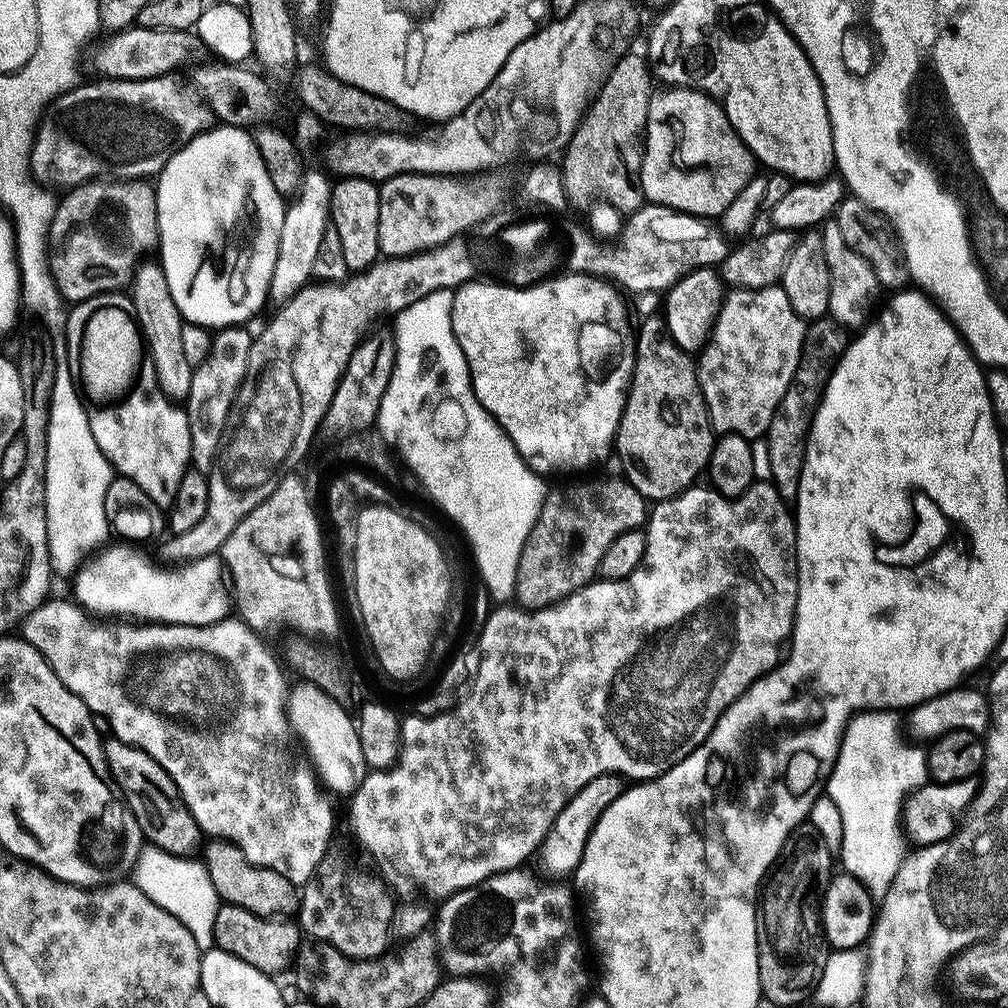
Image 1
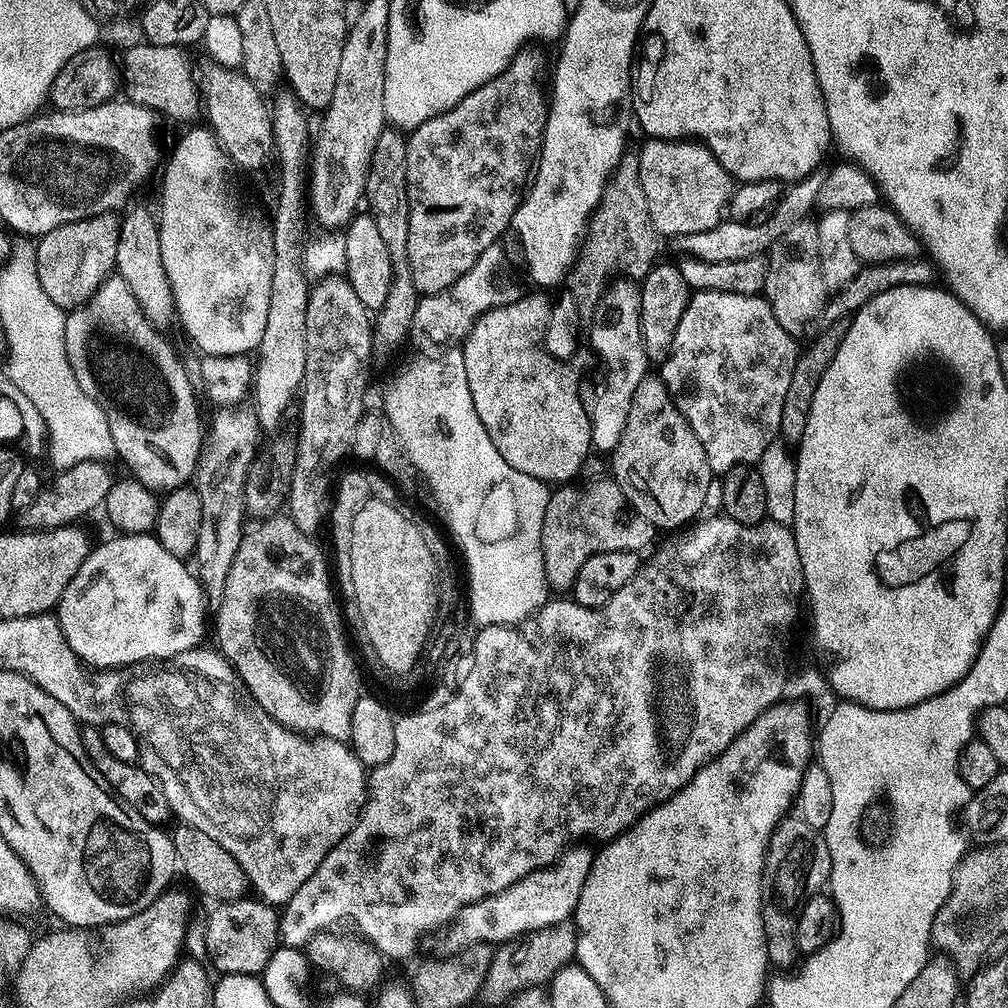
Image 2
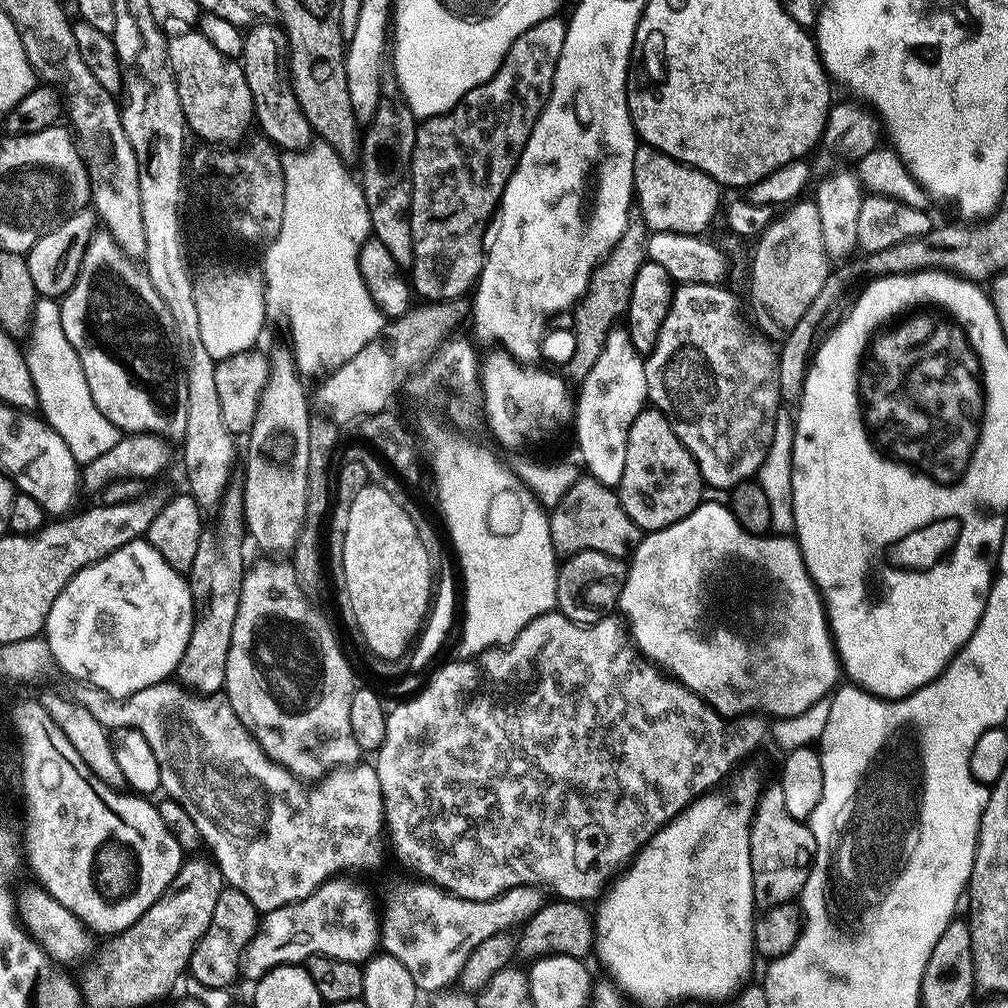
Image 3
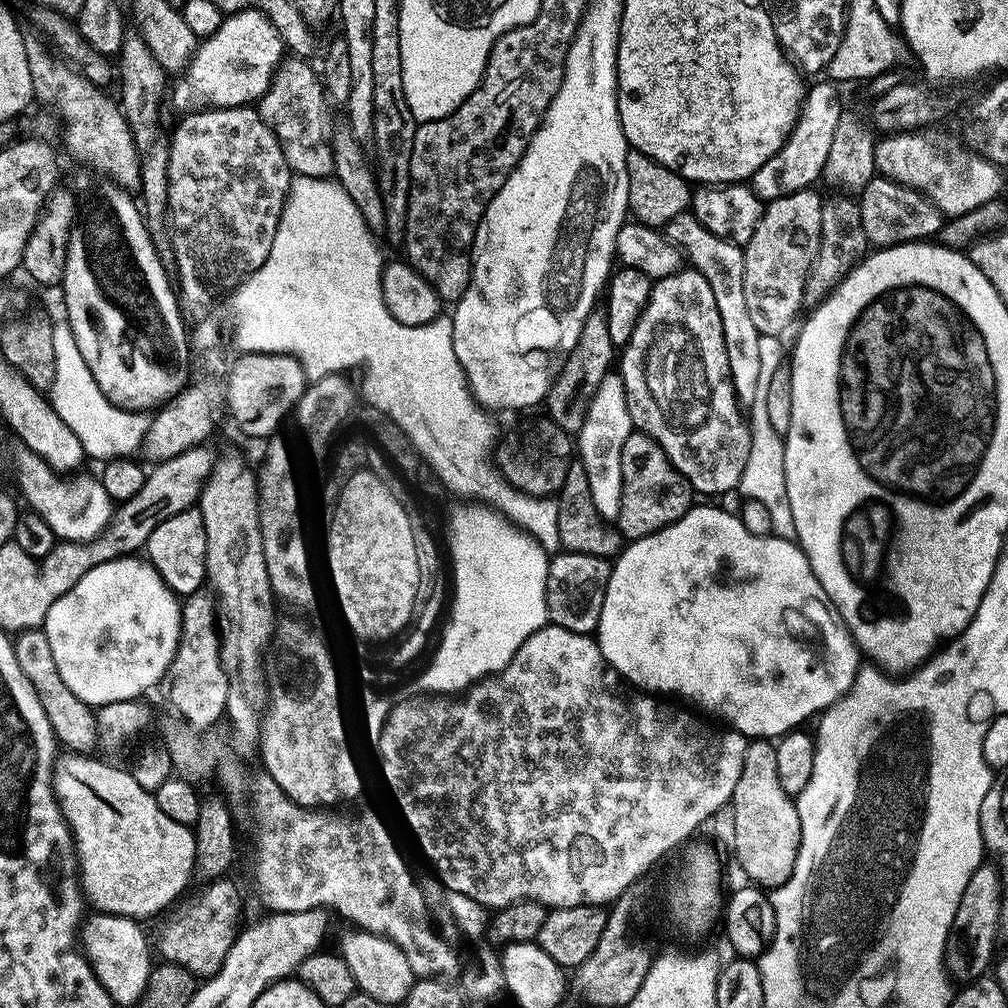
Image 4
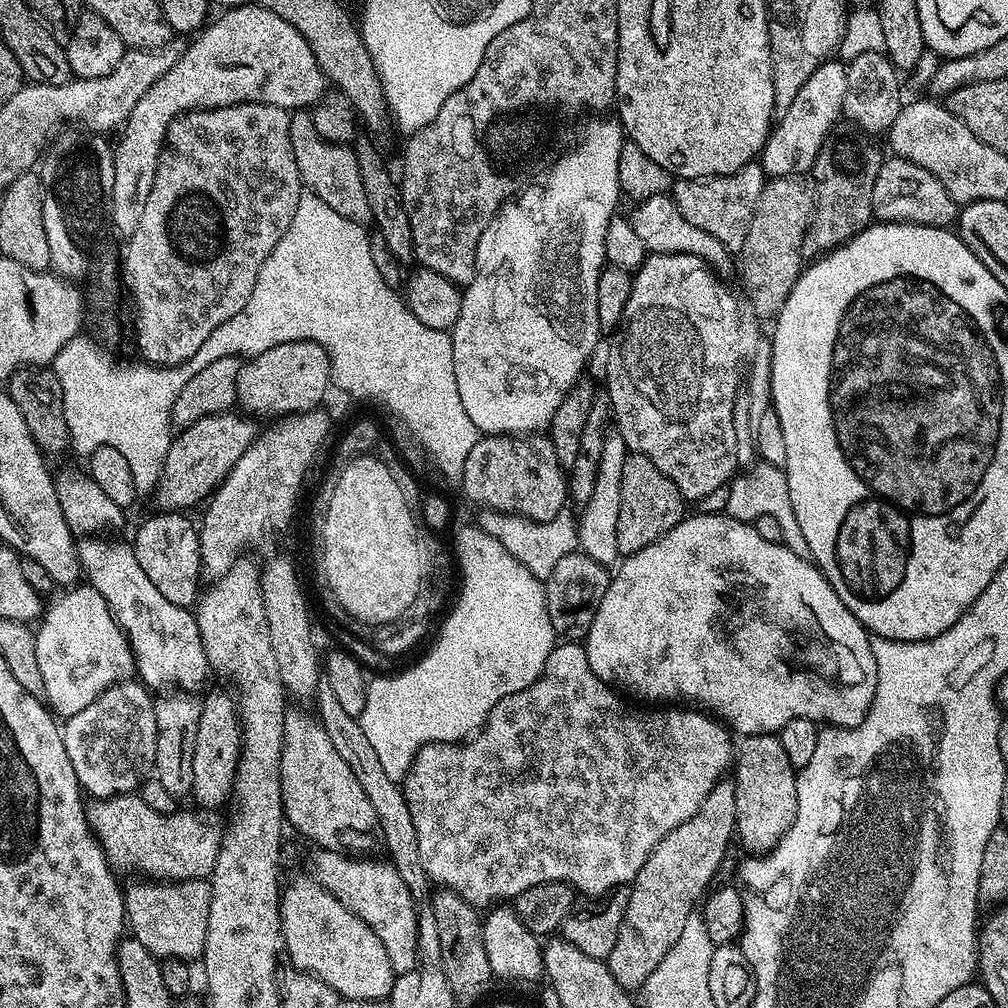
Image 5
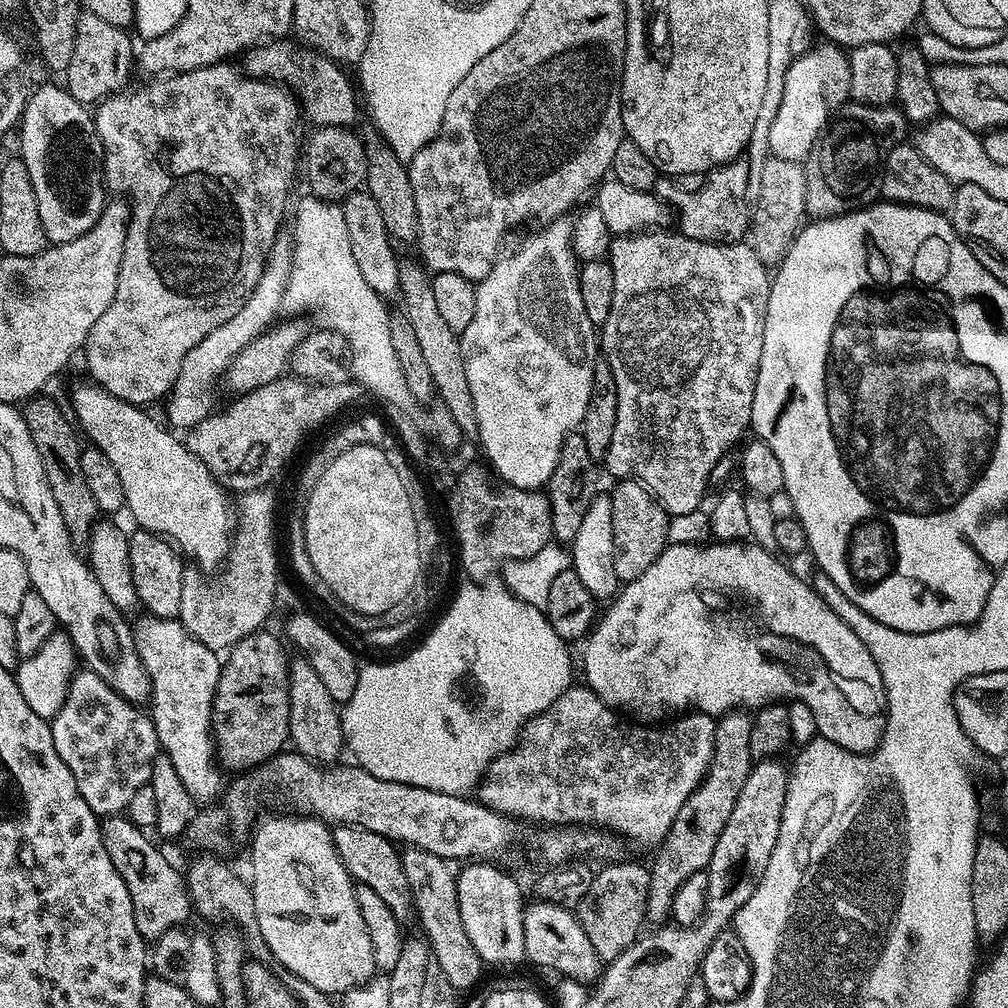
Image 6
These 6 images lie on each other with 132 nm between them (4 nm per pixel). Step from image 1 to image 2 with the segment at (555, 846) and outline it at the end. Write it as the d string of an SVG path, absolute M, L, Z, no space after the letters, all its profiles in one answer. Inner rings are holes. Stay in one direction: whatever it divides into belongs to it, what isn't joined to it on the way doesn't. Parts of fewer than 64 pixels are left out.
M580 846L569 847L553 864L523 876L498 895L466 905L447 929L449 949L459 950L473 944L499 946L515 936L527 936L539 928L572 920L593 857L591 851L576 847Z

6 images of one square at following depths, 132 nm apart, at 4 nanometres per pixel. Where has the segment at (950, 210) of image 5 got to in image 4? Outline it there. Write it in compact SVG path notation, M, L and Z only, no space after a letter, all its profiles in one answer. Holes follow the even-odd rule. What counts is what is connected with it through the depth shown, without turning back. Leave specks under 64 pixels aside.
M875 175L858 194L862 230L866 230L869 245L877 249L893 248L895 244L914 244L935 237L945 224L945 217L926 199L904 184Z

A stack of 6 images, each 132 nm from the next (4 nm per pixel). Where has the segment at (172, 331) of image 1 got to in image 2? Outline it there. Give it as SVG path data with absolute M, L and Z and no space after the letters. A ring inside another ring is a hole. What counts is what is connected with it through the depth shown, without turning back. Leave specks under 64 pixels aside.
M136 208L128 217L123 217L115 271L130 286L134 298L138 298L138 306L142 306L142 314L146 314L155 328L168 330L171 324L177 323L174 290L170 278L166 278L166 266L162 266L160 225L157 217L144 208Z

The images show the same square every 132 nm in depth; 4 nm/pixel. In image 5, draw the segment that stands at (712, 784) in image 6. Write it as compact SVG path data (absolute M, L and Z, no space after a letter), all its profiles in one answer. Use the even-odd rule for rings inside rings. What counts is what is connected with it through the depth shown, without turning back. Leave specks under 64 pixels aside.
M725 778L716 783L714 790L710 790L706 802L698 806L698 814L682 822L682 826L674 826L674 830L670 830L670 834L666 834L666 838L662 838L662 842L654 846L646 862L642 862L642 870L638 870L628 888L626 914L618 930L618 942L614 942L614 950L610 950L606 961L610 974L614 974L614 978L624 989L640 990L650 974L662 962L662 958L666 957L670 948L681 937L687 918L712 886L710 885L712 879L715 878L716 871L719 870L720 863L728 852L728 843L731 840L733 843L735 830L736 786L731 779Z

